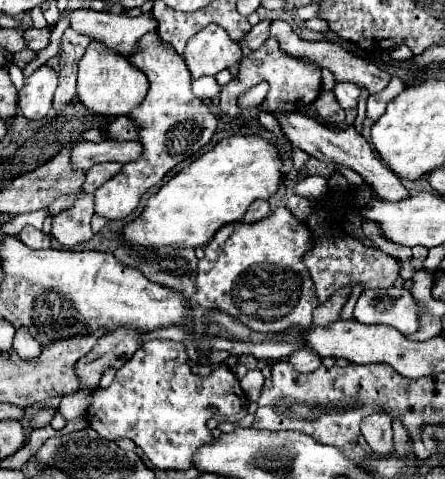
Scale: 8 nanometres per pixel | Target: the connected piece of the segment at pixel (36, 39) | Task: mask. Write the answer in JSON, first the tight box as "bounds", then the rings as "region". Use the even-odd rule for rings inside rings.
{"bounds":[23,27,51,53],"region":[[[45,27],[45,29],[27,29],[23,33],[23,39],[25,39],[25,45],[31,51],[39,53],[41,49],[45,49],[49,45],[49,35],[51,35],[51,29],[49,27]]]}

